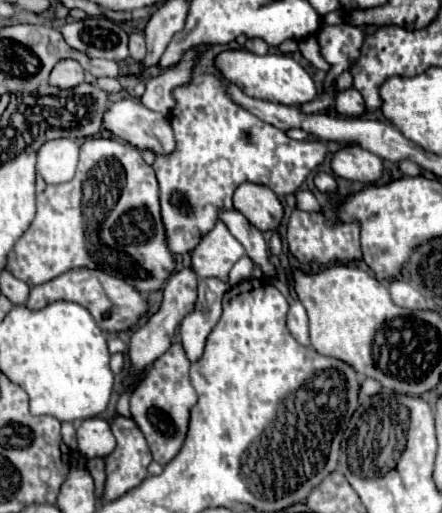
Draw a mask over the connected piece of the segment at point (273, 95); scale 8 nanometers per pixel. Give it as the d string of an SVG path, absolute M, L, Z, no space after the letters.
M223 51L215 59L215 63L221 69L221 73L249 97L265 99L287 107L301 107L303 103L309 103L317 97L317 87L309 77L309 73L295 59L287 55L275 55L275 53L255 55L249 51Z

